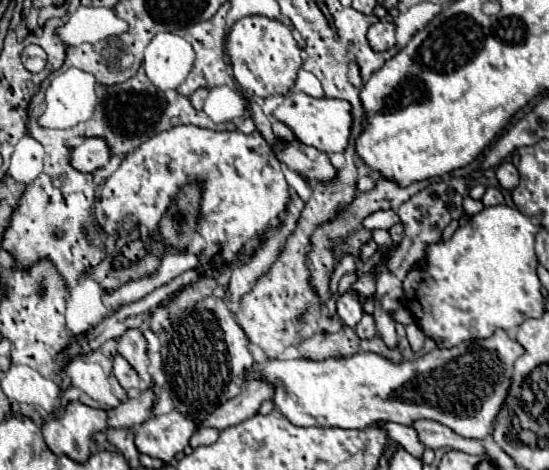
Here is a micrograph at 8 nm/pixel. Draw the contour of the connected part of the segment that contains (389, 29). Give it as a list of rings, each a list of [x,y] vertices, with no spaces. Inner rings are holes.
[[[376,22],[368,30],[368,40],[370,46],[378,52],[382,50],[392,50],[396,46],[396,26],[394,22]]]

